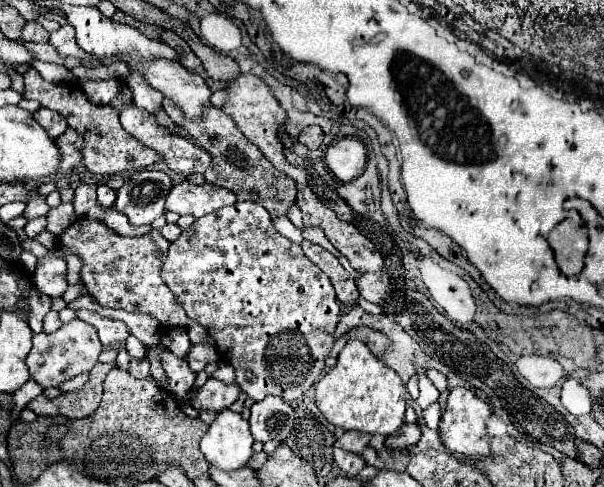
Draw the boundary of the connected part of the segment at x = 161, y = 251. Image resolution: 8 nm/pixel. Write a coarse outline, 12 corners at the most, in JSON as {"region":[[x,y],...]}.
{"region":[[94,219],[60,237],[84,261],[82,283],[102,307],[148,313],[162,329],[188,319],[160,269],[160,231],[122,237]]}

